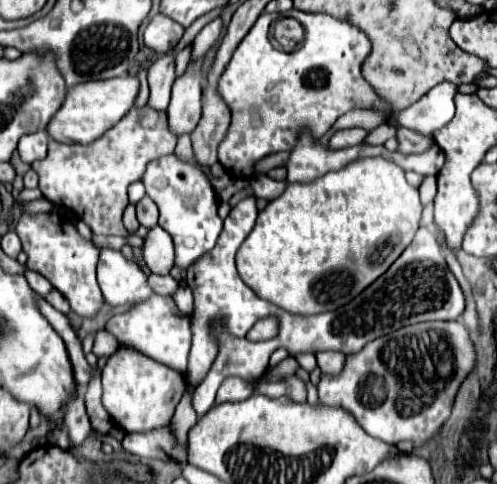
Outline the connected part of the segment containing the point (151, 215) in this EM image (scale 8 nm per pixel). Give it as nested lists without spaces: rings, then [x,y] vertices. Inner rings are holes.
[[[148,195],[136,203],[136,215],[138,215],[140,225],[144,225],[148,229],[158,225],[158,207]]]

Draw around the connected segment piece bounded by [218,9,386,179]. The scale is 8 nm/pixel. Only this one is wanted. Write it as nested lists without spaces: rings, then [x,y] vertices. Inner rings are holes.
[[[290,9],[284,17],[298,19],[306,37],[302,49],[282,53],[268,41],[268,27],[278,17],[280,15],[276,13],[262,13],[258,17],[254,27],[236,47],[218,81],[218,95],[232,113],[228,135],[218,147],[218,161],[236,179],[248,179],[248,169],[266,155],[292,149],[302,125],[314,125],[314,135],[322,137],[334,121],[350,109],[386,107],[386,103],[372,93],[372,87],[364,81],[360,71],[370,51],[364,33],[346,21],[332,19],[330,15]]]

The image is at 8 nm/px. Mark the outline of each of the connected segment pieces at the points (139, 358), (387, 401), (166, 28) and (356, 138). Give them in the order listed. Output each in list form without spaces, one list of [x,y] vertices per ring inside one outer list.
[[[120,345],[118,351],[106,361],[102,371],[102,405],[112,415],[112,419],[126,431],[150,431],[168,425],[174,415],[176,405],[186,391],[186,379],[182,373],[158,363],[132,347]]]
[[[426,321],[402,327],[386,337],[370,341],[360,353],[348,355],[344,371],[340,375],[322,375],[318,383],[318,395],[324,405],[348,411],[368,435],[390,445],[412,441],[414,447],[422,447],[448,421],[454,397],[462,381],[476,369],[476,361],[476,349],[462,321]]]
[[[156,15],[144,29],[144,45],[154,49],[156,53],[168,53],[170,49],[176,47],[182,35],[184,27],[180,27],[176,21],[168,19],[166,15]]]
[[[346,129],[346,131],[336,131],[328,143],[328,149],[344,149],[352,145],[360,145],[366,137],[364,129]]]

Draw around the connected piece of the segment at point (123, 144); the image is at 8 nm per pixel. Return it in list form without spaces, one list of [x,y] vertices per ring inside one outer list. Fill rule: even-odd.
[[[150,105],[132,107],[128,115],[88,145],[64,145],[50,139],[48,155],[42,161],[34,161],[32,169],[40,177],[42,195],[54,205],[72,209],[92,233],[128,237],[130,233],[122,223],[122,213],[128,205],[128,185],[140,181],[148,161],[174,153],[174,147],[176,135],[168,127],[166,111],[156,111]]]

